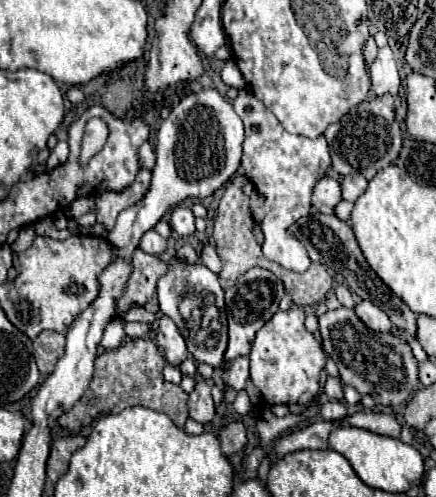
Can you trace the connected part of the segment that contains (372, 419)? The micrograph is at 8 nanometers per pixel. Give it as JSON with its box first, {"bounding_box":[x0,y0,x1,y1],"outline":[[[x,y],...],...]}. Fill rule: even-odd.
{"bounding_box":[340,411,400,437],"outline":[[[360,411],[356,415],[350,415],[346,419],[340,421],[342,425],[354,425],[366,431],[374,431],[380,435],[388,435],[388,437],[400,437],[400,421],[394,415],[388,413],[372,413],[372,411]]]}

